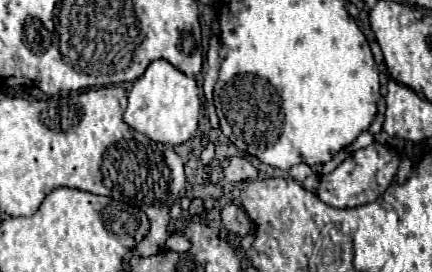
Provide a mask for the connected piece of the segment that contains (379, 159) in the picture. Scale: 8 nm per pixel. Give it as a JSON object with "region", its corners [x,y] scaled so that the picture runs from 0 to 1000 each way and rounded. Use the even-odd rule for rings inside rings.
{"region":[[[863,522],[850,544],[836,544],[831,559],[817,559],[766,640],[748,640],[743,676],[734,691],[734,713],[752,750],[775,757],[775,765],[836,757],[836,750],[873,735],[891,706],[891,691],[900,691],[919,618],[924,618],[924,566],[905,537]]]}

